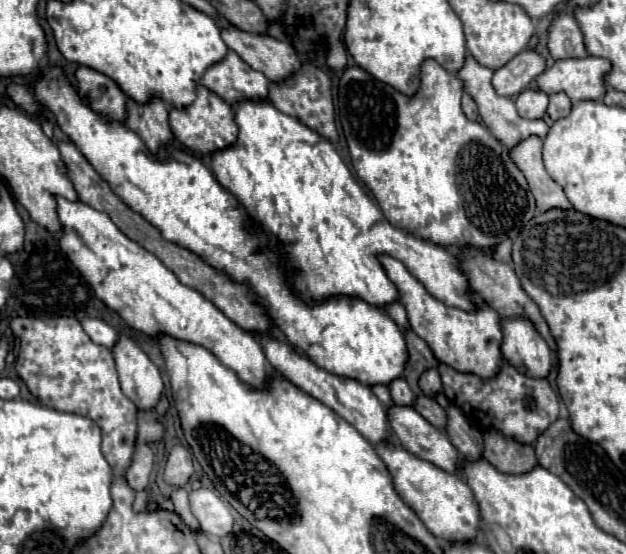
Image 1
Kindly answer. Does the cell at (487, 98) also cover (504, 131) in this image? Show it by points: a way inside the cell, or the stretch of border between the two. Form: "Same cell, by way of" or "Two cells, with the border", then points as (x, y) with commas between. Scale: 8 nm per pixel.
Same cell, by way of (491, 115)

